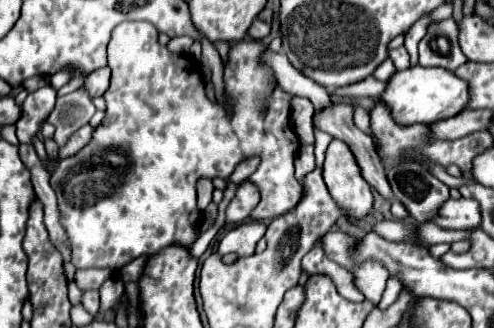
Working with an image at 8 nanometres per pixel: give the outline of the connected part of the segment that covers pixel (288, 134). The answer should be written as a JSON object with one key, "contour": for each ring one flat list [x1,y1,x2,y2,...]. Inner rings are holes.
{"contour":[[276,87,272,93,272,99,274,101,266,113,266,149,260,155,260,159,262,159,260,167,250,177,250,181,256,183,260,187,260,193,262,193,258,207,250,215,256,221,270,221,282,213,288,213,290,209,294,209,298,205,298,201,302,197,302,185,294,177,294,157,296,157,300,143,298,143,298,137,290,125,290,99,292,99,292,95,288,95,280,87]]}

